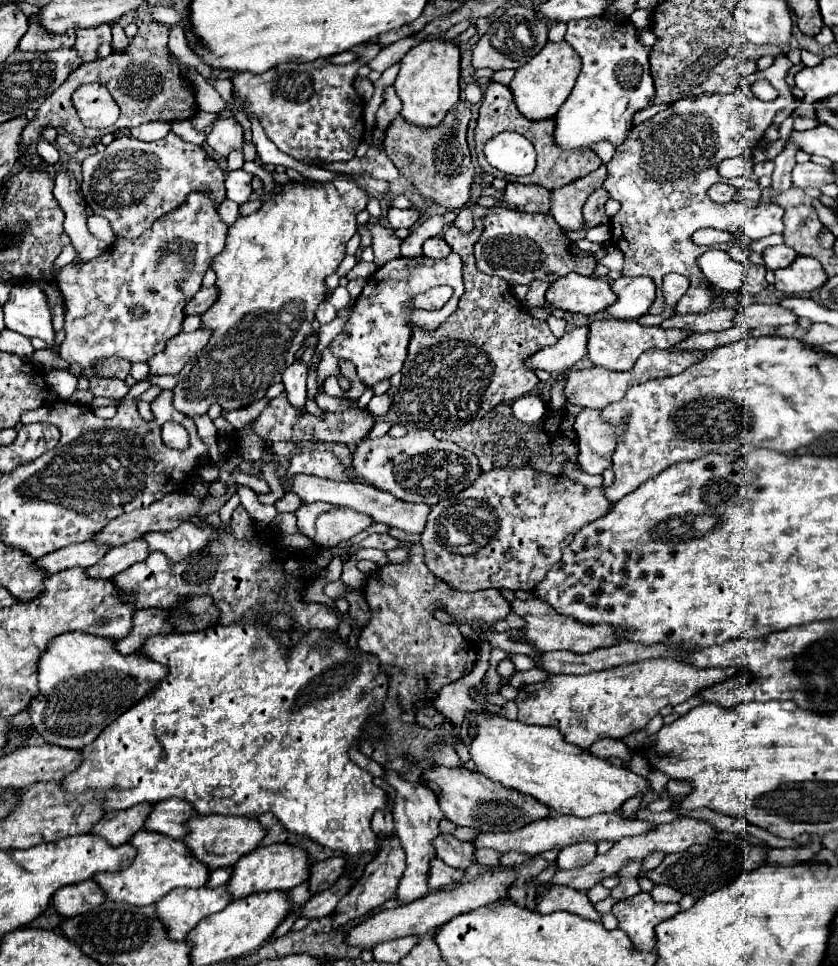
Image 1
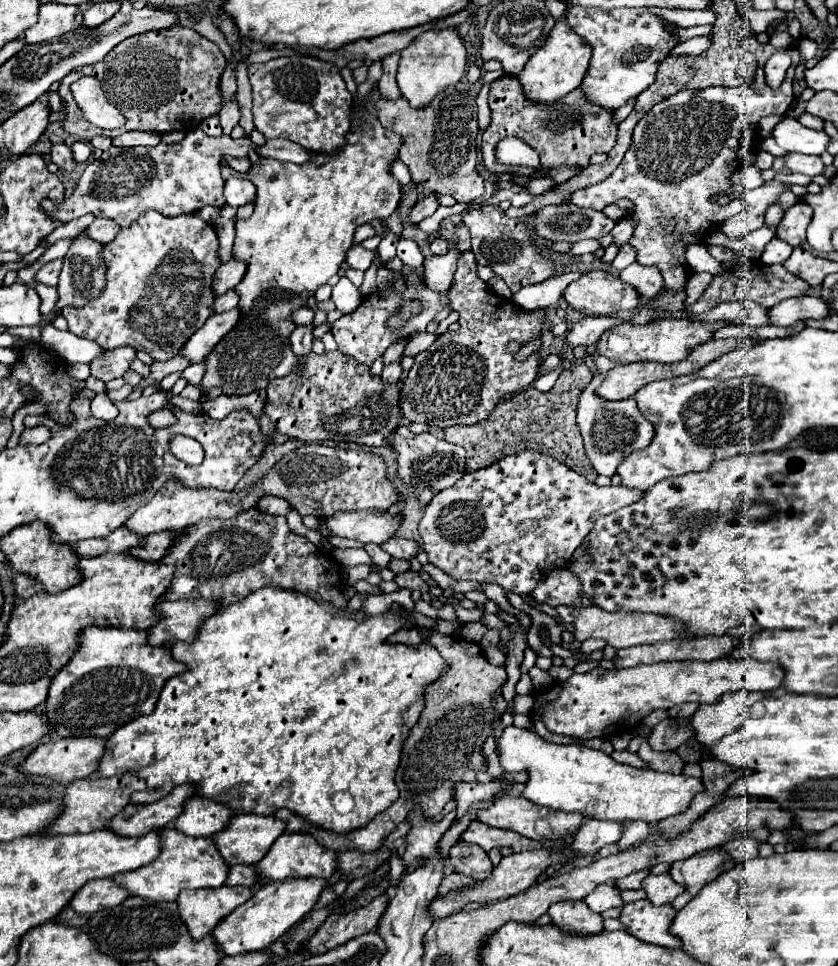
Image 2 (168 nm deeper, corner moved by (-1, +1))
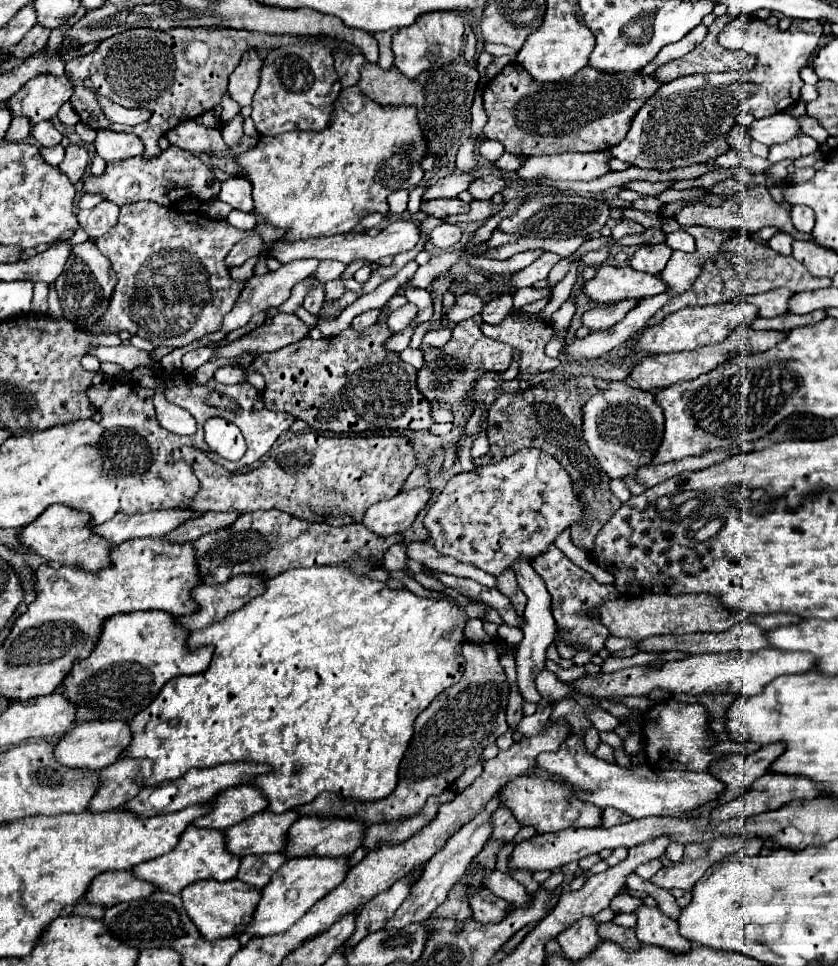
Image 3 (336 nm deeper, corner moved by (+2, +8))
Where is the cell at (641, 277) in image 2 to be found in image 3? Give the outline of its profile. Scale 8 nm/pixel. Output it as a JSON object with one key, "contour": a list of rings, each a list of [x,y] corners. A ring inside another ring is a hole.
{"contour":[[[643,244],[639,246],[639,250],[633,254],[631,258],[631,268],[637,272],[645,272],[645,274],[659,274],[667,260],[671,258],[671,248],[667,244]]]}

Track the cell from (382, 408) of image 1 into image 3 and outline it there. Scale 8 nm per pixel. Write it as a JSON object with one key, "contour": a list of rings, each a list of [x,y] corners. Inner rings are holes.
{"contour":[[[413,320],[411,322],[411,326],[407,326],[405,330],[401,330],[401,332],[397,332],[395,336],[391,336],[391,340],[387,340],[387,350],[389,352],[395,352],[395,354],[401,354],[407,346],[409,346],[409,342],[411,342],[411,336],[413,336],[413,332],[415,332],[415,328],[417,328],[417,322]]]}

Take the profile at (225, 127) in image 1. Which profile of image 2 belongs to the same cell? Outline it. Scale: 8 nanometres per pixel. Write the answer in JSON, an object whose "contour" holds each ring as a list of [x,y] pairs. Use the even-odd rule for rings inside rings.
{"contour":[[[230,99],[230,101],[224,103],[224,107],[220,109],[218,117],[220,117],[220,125],[222,125],[222,129],[224,129],[226,135],[230,135],[232,127],[240,121],[240,115],[242,113],[240,113],[240,105],[236,103],[236,99]]]}

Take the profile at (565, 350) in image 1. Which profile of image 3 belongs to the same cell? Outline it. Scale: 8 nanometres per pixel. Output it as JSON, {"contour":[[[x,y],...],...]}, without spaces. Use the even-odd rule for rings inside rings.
{"contour":[[[625,300],[625,302],[617,302],[617,304],[609,304],[609,306],[597,306],[591,308],[587,312],[583,312],[581,316],[581,324],[587,326],[589,330],[607,330],[613,324],[617,324],[619,320],[623,320],[623,316],[637,304],[637,300]]]}

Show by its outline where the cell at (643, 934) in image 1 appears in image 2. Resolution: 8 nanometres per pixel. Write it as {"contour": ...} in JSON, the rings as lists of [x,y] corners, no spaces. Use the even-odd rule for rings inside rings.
{"contour":[[[644,899],[636,903],[626,903],[622,907],[620,921],[628,927],[628,933],[638,937],[640,941],[678,949],[682,947],[680,939],[676,935],[670,935],[674,915],[676,911],[672,909],[672,905],[656,907],[648,899]]]}

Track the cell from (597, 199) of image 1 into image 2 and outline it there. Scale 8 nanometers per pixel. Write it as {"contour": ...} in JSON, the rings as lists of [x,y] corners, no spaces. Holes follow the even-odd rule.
{"contour":[[[574,203],[550,205],[532,217],[532,231],[544,241],[562,241],[562,235],[568,243],[582,239],[600,239],[608,235],[614,225],[616,223],[602,211],[582,209]]]}

